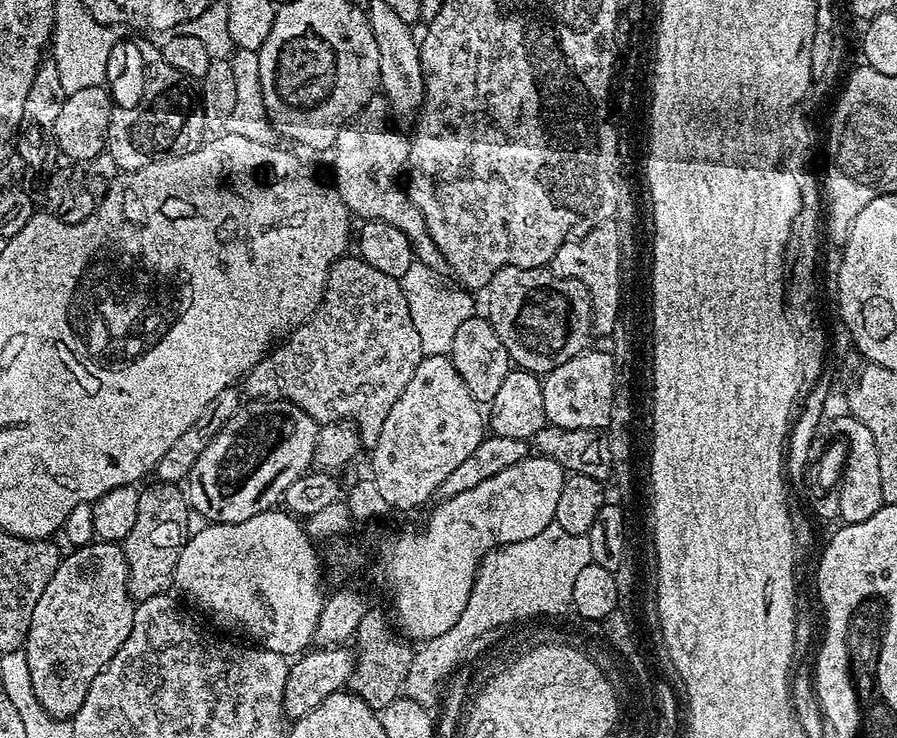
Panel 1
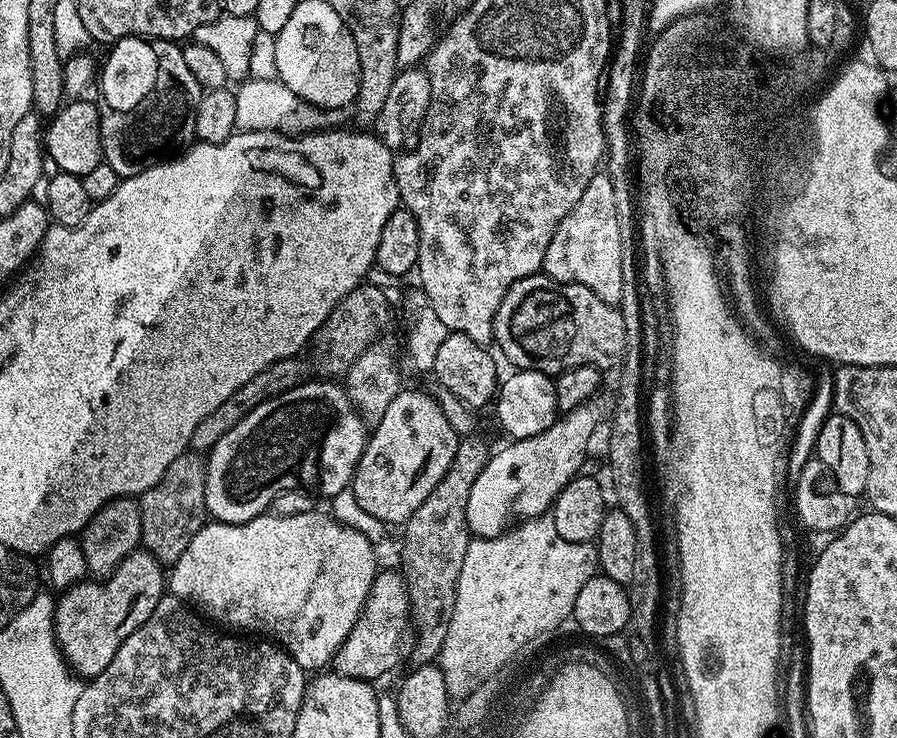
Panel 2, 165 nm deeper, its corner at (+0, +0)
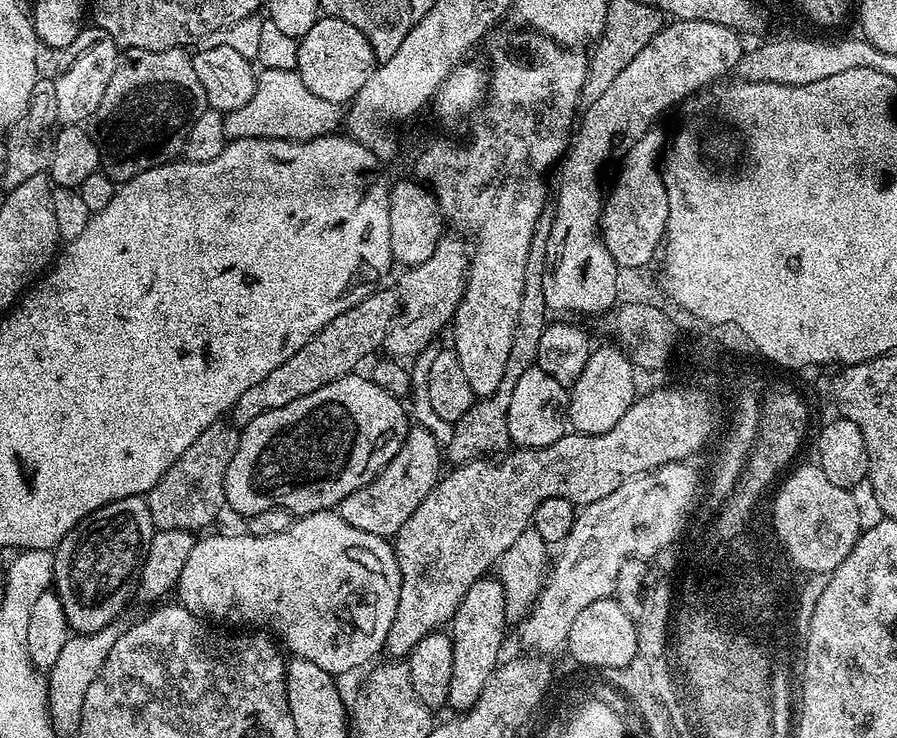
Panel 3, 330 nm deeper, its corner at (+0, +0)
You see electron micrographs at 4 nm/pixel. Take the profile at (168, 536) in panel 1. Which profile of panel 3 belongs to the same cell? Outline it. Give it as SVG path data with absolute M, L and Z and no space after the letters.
M217 422L206 426L190 446L186 446L186 454L158 478L158 482L146 494L150 518L153 529L156 530L186 530L187 532L199 533L199 528L208 528L216 520L220 508L225 507L224 503L224 475L230 466L230 458L234 458L234 450L238 450L241 429L231 422Z

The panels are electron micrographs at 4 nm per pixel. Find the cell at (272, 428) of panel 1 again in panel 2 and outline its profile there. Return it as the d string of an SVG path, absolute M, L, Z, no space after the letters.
M328 378L315 379L254 406L254 410L250 410L238 426L226 430L207 453L206 506L213 521L221 524L250 522L255 516L265 515L274 498L286 490L303 488L317 497L331 498L351 485L364 446L368 443L369 429L339 383Z

